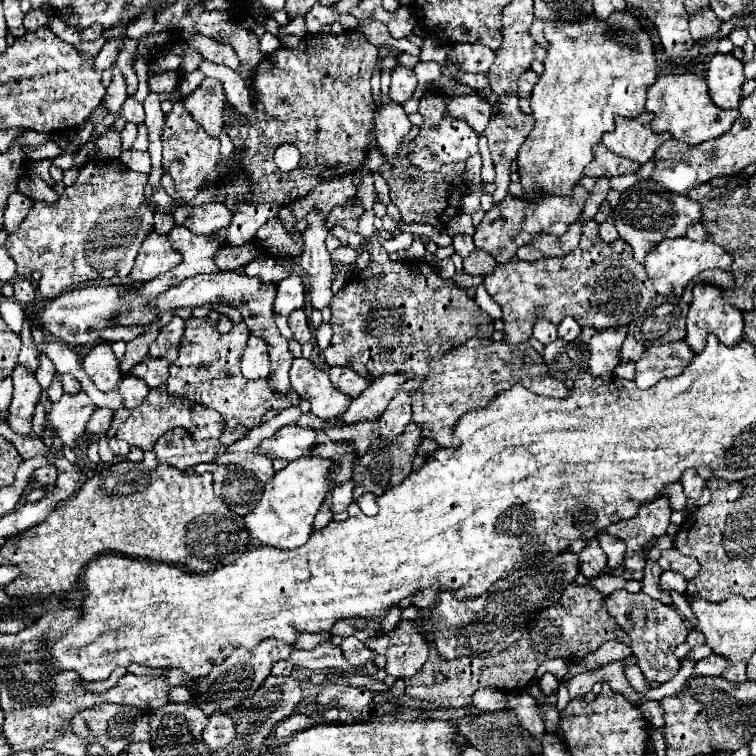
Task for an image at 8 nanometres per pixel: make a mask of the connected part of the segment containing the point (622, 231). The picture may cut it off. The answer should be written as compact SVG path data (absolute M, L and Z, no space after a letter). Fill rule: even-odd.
M641 181L621 193L619 205L613 209L615 213L615 225L623 241L627 241L633 247L635 259L643 263L645 255L663 239L675 239L685 237L687 227L701 221L701 203L675 195L673 191L667 191L659 187L655 181Z

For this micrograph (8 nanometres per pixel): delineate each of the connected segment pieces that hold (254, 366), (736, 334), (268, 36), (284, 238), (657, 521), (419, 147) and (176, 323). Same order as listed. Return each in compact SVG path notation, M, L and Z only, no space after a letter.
M249 337L240 368L245 378L265 379L269 375L269 353L263 339Z
M699 283L693 289L693 303L687 315L687 337L685 341L691 345L695 353L701 353L705 347L705 339L709 333L715 333L721 343L737 345L743 339L743 315L737 307L723 299L723 289L711 283Z
M265 32L260 38L259 38L259 48L262 53L265 55L269 55L269 53L272 53L273 51L276 51L281 46L280 40L272 35L270 32Z
M269 219L255 235L255 241L259 249L263 247L263 253L269 253L279 259L299 257L299 251L303 251L303 239L293 241L279 219Z
M655 497L651 503L643 503L643 507L639 507L635 517L605 527L607 535L623 539L627 545L623 559L625 569L643 571L645 567L643 549L647 541L651 541L653 537L661 537L667 533L669 517L671 517L669 497Z
M427 89L419 101L419 115L423 117L423 125L419 127L419 135L409 145L409 161L411 165L423 171L439 171L441 165L467 161L471 155L477 153L477 139L479 135L463 123L463 119L455 119L447 111L447 103L441 91Z
M173 317L173 321L169 325L165 325L159 331L159 337L151 343L149 355L157 357L157 359L165 359L167 363L173 363L177 359L177 353L179 353L183 329L185 329L185 321L181 317Z

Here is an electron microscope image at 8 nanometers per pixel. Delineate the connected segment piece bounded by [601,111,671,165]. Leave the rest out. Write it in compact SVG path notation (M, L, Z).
M643 111L635 119L617 117L615 131L603 135L601 141L613 153L645 165L655 155L655 151L671 137L667 133L653 133L651 119L653 117L649 111Z

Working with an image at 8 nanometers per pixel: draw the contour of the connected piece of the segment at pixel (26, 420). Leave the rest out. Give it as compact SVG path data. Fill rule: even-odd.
M15 367L13 371L13 401L9 407L9 427L19 435L31 433L31 419L35 405L41 397L41 385L37 383L35 375L25 367Z

